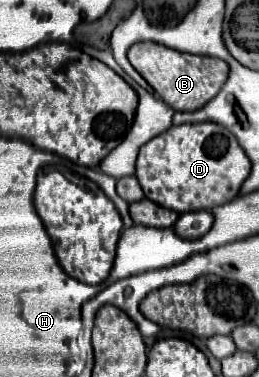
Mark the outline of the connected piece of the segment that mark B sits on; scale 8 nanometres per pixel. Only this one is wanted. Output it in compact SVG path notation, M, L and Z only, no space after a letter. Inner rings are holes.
M137 42L129 48L127 56L131 66L147 80L147 84L163 98L163 102L173 110L183 112L193 112L217 96L229 74L229 66L221 58L185 54L157 42Z

